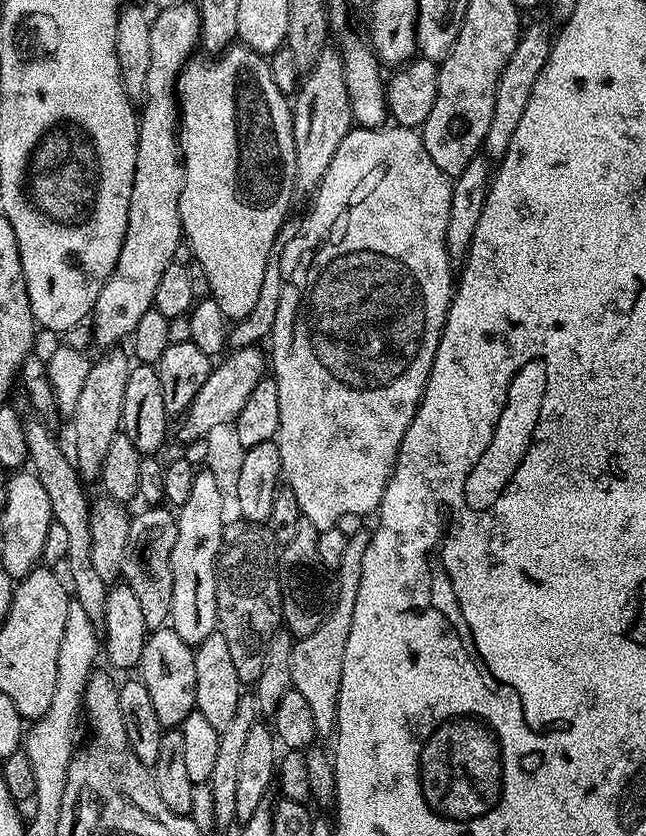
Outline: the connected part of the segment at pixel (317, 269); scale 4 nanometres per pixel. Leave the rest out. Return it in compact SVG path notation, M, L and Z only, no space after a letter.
M399 126L353 127L352 131L346 134L346 138L342 138L338 151L330 162L330 170L326 170L320 187L311 197L312 209L309 210L304 224L302 223L302 239L298 244L300 257L287 277L282 290L282 300L278 302L278 318L274 318L270 337L270 372L278 386L278 443L284 467L282 476L286 481L286 488L292 491L292 496L300 507L299 515L309 520L315 528L334 528L338 518L346 514L367 517L368 512L375 513L380 507L382 494L396 465L396 455L402 446L402 438L414 418L420 399L424 397L424 387L430 378L438 342L444 332L448 307L452 305L454 264L448 259L446 246L446 222L450 222L451 197L452 180L445 172L438 170L438 166L434 166L434 158L426 154L423 135L415 128Z

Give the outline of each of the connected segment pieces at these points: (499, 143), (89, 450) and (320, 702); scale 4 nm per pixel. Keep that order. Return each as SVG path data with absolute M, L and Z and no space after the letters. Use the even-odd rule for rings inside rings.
M532 24L529 28L527 25L521 31L518 46L514 54L510 54L510 62L506 62L494 94L494 118L490 118L490 130L486 130L482 149L489 161L498 162L506 154L510 138L514 138L514 130L518 130L518 121L526 110L526 102L530 102L530 90L534 90L534 82L538 82L542 66L546 66L553 43L553 33L548 33L540 24Z
M112 350L101 360L92 360L90 374L86 374L86 383L82 386L82 394L78 402L71 407L72 412L72 444L76 447L74 463L77 472L85 481L95 481L102 470L102 462L106 459L106 450L110 450L110 442L121 431L122 398L126 398L126 378L131 374L133 365L128 364L130 356L127 351Z
M365 530L348 537L346 554L338 569L340 580L336 584L336 604L330 610L326 622L314 630L314 634L299 637L292 646L292 688L310 706L314 713L317 737L331 737L336 730L338 694L342 686L342 658L346 654L346 638L350 638L350 622L354 618L354 602L358 598L358 582L362 582L362 557L372 537Z

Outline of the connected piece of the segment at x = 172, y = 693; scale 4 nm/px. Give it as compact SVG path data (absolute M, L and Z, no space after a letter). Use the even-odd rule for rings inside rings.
M165 626L149 631L148 641L142 646L142 658L138 665L138 679L146 686L154 701L154 710L158 714L161 728L179 728L180 723L196 711L196 683L198 674L194 674L193 645L182 642L172 627Z

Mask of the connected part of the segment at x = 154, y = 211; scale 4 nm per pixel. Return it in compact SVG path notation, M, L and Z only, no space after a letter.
M178 2L169 8L161 8L151 17L150 30L150 71L146 73L146 90L142 107L138 112L140 133L138 134L138 154L134 166L134 186L130 190L130 210L126 222L126 234L122 242L122 250L118 254L118 262L114 270L106 278L102 290L92 308L90 325L92 338L104 350L111 349L119 340L127 341L131 337L134 326L151 310L154 302L154 289L166 270L172 264L174 249L182 243L180 227L180 199L184 185L184 151L180 149L180 106L178 103L177 84L180 72L185 64L193 59L200 38L200 12L195 3Z

